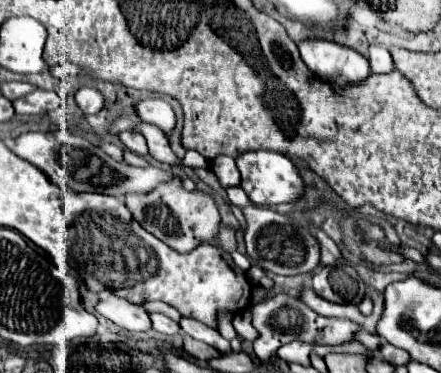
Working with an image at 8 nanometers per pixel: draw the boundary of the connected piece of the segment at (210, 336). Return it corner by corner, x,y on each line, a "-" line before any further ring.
181,318
179,326
181,326
181,330
183,330
185,334
189,334
191,338
195,338
195,340
199,340
199,342
207,342
209,346
217,348
221,354
231,352
229,340
225,340
215,328
205,326
205,324
201,324
201,322
193,320
193,318

